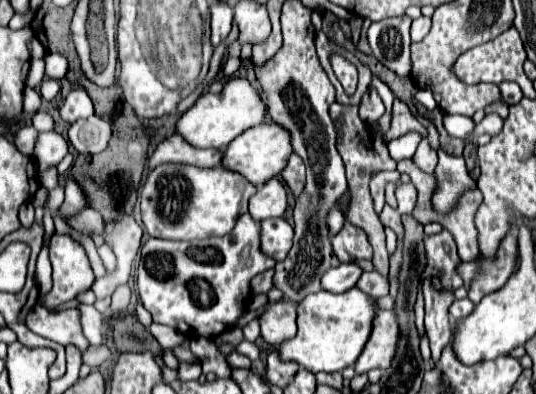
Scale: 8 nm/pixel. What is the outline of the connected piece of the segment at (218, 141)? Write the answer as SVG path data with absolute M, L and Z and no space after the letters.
M230 78L220 94L210 92L202 94L198 102L178 120L176 132L196 148L226 150L236 136L240 136L252 126L262 124L266 118L268 118L268 104L262 88L246 78Z

